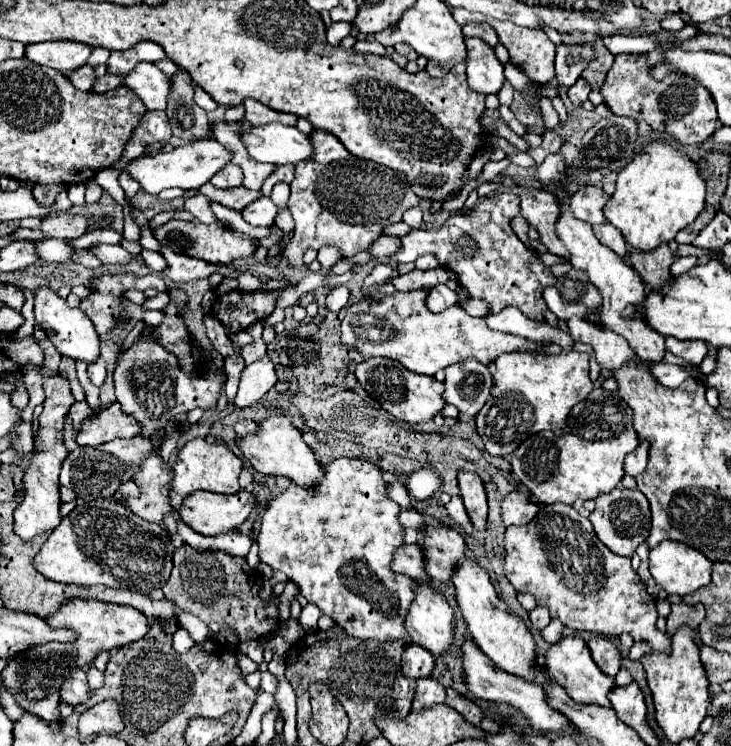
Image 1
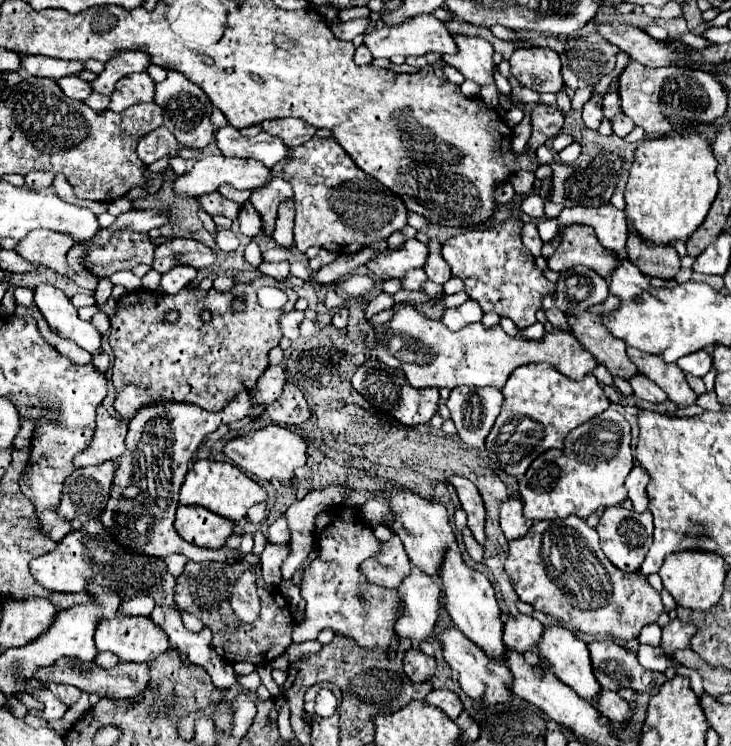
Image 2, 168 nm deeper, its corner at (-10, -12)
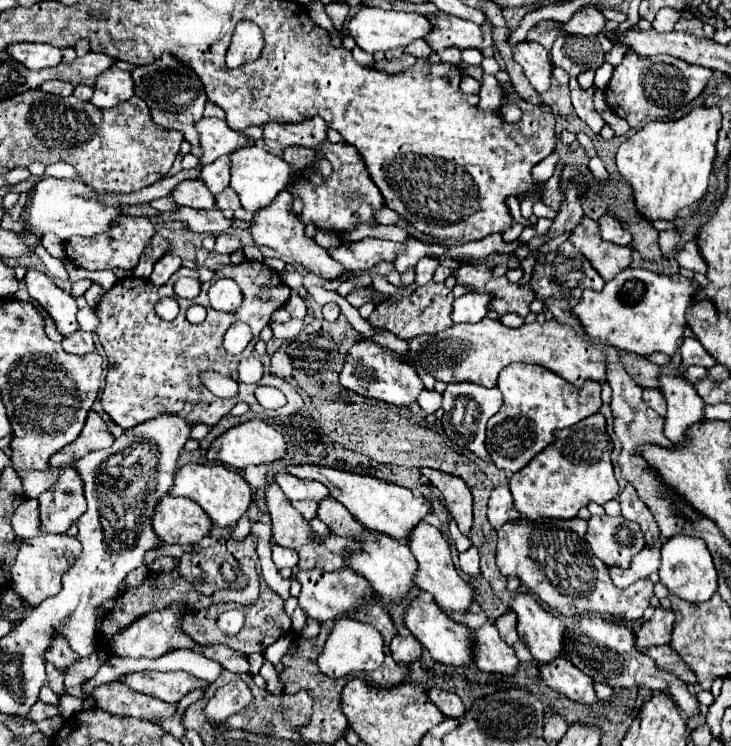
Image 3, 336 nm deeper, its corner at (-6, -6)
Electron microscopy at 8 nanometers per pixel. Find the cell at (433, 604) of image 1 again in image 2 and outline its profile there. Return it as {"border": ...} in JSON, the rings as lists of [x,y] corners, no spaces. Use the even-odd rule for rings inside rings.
{"border":[[[414,566],[398,592],[404,608],[396,620],[396,634],[400,638],[410,638],[418,646],[434,636],[438,610],[442,608],[442,590],[432,576]]]}

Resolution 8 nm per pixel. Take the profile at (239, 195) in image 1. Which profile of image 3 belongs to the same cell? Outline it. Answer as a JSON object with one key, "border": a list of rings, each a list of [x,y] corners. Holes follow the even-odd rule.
{"border":[[[184,180],[180,182],[174,192],[172,198],[178,206],[188,206],[188,208],[204,208],[210,210],[214,208],[214,194],[206,188],[206,184],[202,180]]]}

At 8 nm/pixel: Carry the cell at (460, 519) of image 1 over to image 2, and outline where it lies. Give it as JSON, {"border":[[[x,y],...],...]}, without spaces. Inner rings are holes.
{"border":[[[468,526],[464,528],[462,536],[464,536],[464,544],[466,544],[466,550],[470,552],[472,560],[474,560],[474,562],[482,562],[482,558],[484,558],[484,546],[480,546],[480,544],[474,540],[474,536],[472,536],[472,532],[470,532]]]}

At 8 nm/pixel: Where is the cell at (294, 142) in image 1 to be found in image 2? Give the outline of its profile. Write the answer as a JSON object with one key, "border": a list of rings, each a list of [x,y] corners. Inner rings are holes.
{"border":[[[224,126],[216,132],[216,144],[224,156],[236,158],[254,158],[266,168],[272,168],[276,162],[282,162],[290,156],[290,148],[278,140],[278,136],[270,136],[260,132],[254,138],[240,136],[240,132],[232,126]]]}

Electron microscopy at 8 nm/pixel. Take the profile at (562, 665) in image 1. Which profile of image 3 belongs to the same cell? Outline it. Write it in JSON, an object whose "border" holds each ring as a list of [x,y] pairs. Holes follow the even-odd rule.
{"border":[[[514,594],[508,608],[516,614],[518,636],[532,652],[534,660],[544,664],[562,654],[562,638],[564,638],[564,622],[546,612],[530,594]]]}

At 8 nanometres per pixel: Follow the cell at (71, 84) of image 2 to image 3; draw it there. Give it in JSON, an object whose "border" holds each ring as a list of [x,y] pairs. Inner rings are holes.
{"border":[[[48,80],[48,82],[42,82],[40,84],[40,90],[42,92],[48,92],[48,94],[56,94],[56,96],[70,96],[74,86],[70,82],[60,82],[60,80]]]}

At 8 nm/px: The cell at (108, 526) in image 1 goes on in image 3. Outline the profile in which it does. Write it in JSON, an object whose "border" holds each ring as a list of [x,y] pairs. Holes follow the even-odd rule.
{"border":[[[40,534],[28,540],[22,540],[22,546],[18,550],[16,562],[10,568],[12,580],[10,588],[26,602],[26,606],[34,608],[48,596],[54,596],[62,588],[62,576],[68,572],[68,568],[74,564],[74,560],[80,554],[80,542],[68,534]]]}

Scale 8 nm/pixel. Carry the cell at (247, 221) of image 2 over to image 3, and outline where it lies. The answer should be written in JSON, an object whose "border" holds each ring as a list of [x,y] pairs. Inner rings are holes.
{"border":[[[232,188],[222,190],[222,194],[216,194],[216,206],[218,206],[220,210],[226,210],[226,208],[238,210],[238,208],[240,208],[238,194],[234,194],[234,190],[232,190]]]}

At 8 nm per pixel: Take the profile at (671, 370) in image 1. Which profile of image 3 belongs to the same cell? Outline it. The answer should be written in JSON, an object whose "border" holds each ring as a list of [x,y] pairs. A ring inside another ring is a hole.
{"border":[[[644,390],[644,402],[658,414],[658,416],[666,416],[666,400],[662,396],[660,390]]]}

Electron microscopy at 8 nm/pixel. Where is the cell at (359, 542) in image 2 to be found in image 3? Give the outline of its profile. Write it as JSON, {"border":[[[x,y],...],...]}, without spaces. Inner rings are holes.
{"border":[[[300,570],[298,574],[298,582],[302,584],[302,592],[298,596],[300,608],[304,610],[304,614],[308,618],[314,618],[318,622],[326,622],[326,620],[334,620],[340,616],[346,616],[348,612],[352,612],[354,608],[360,606],[368,606],[368,598],[370,598],[370,584],[366,578],[358,576],[352,570],[338,570],[338,572],[324,572],[324,570]]]}

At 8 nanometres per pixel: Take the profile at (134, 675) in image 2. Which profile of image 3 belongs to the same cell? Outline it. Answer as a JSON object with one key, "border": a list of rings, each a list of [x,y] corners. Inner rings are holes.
{"border":[[[134,672],[124,676],[124,684],[136,692],[154,696],[162,702],[174,704],[180,702],[192,690],[206,690],[210,682],[198,680],[188,672]]]}

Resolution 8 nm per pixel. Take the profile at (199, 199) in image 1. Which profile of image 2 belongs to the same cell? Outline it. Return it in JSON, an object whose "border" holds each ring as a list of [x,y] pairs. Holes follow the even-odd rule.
{"border":[[[220,230],[216,234],[216,244],[218,244],[220,250],[230,252],[230,250],[238,248],[238,238],[236,238],[236,234],[232,230]]]}

